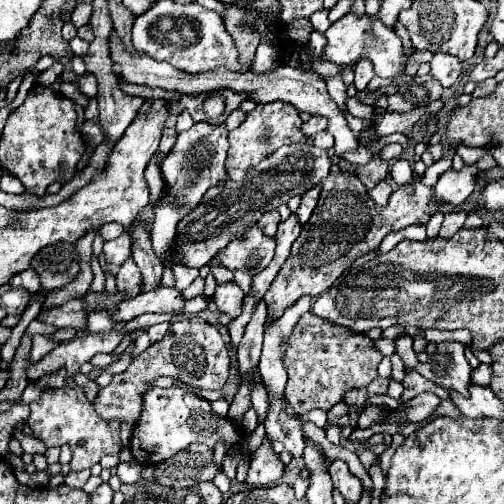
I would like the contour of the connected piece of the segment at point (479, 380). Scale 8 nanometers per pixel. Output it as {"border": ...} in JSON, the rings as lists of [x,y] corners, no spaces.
{"border":[[[480,364],[474,374],[472,374],[472,382],[474,384],[480,384],[480,386],[488,386],[490,384],[490,370],[488,370],[488,364]]]}

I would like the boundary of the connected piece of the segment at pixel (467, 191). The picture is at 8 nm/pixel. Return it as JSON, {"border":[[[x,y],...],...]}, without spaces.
{"border":[[[464,166],[462,170],[448,170],[438,178],[434,192],[444,202],[462,204],[474,192],[478,172],[480,172],[478,166]]]}

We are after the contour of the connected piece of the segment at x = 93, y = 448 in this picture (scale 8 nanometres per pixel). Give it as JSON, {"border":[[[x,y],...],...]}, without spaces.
{"border":[[[62,386],[62,390],[46,390],[38,402],[30,404],[30,416],[28,426],[32,428],[32,436],[42,440],[46,448],[64,446],[68,444],[72,448],[72,470],[84,470],[92,468],[100,462],[106,454],[118,454],[122,450],[120,442],[120,422],[106,422],[98,418],[94,406],[86,400],[80,386]]]}

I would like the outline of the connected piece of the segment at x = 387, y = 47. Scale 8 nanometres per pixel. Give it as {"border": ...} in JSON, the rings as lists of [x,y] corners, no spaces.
{"border":[[[346,14],[342,16],[338,22],[334,22],[328,30],[326,30],[326,46],[324,46],[324,60],[336,64],[336,66],[346,66],[350,62],[356,62],[360,58],[368,58],[374,66],[374,72],[380,76],[380,78],[388,78],[392,80],[392,84],[396,86],[398,94],[412,102],[414,106],[428,106],[430,104],[430,92],[414,82],[412,76],[406,74],[406,54],[402,50],[402,40],[394,34],[394,30],[386,28],[382,22],[370,22],[368,16],[362,16],[362,18],[356,18],[354,14]]]}

